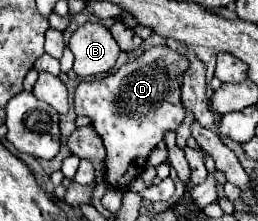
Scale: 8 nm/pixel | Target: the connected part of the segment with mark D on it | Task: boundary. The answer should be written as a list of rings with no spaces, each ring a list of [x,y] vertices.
[[[161,45],[161,47],[153,47],[153,49],[145,51],[139,59],[127,61],[117,73],[97,79],[97,81],[83,81],[77,87],[75,113],[91,117],[95,131],[99,133],[99,137],[105,143],[105,149],[107,149],[105,179],[111,187],[125,189],[131,179],[141,175],[149,153],[157,147],[157,143],[163,141],[165,131],[169,131],[169,129],[175,131],[181,125],[181,121],[185,117],[183,103],[181,103],[181,81],[183,81],[183,73],[187,67],[189,67],[189,63],[185,57],[181,57],[175,49]]]

